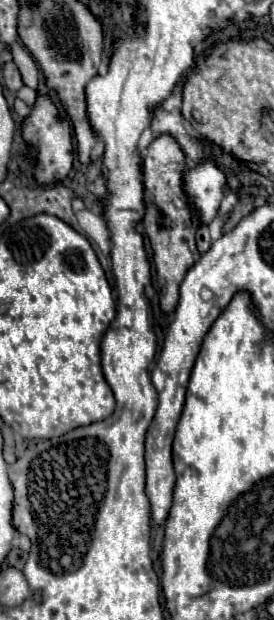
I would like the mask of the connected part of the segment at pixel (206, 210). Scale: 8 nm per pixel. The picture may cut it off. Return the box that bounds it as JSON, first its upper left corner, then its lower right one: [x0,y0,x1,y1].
[184,162,226,224]

